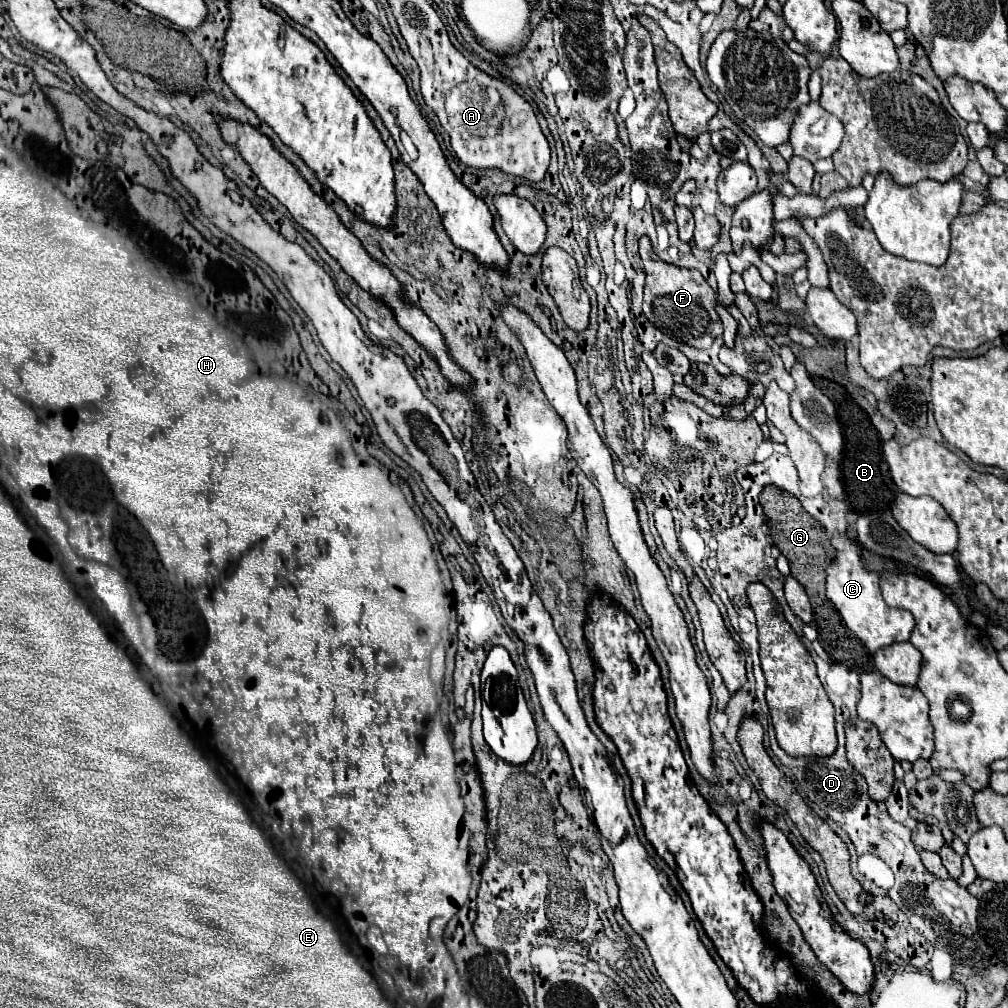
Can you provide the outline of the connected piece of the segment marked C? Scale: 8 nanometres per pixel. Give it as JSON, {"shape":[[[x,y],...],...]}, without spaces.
{"shape":[[[841,535],[835,537],[831,543],[837,549],[837,557],[827,567],[827,597],[841,613],[845,625],[857,635],[857,639],[863,641],[869,653],[875,653],[877,649],[897,641],[909,641],[909,635],[915,627],[913,615],[905,609],[891,609],[885,605],[879,591],[879,575],[863,569],[857,541]]]}

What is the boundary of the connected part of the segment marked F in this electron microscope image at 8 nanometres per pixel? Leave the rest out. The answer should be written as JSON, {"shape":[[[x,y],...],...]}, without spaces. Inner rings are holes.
{"shape":[[[649,237],[639,239],[639,255],[647,273],[647,283],[645,283],[645,303],[643,311],[647,319],[667,337],[687,343],[693,347],[707,349],[711,343],[721,337],[723,327],[721,319],[715,311],[715,291],[709,287],[709,283],[703,279],[703,275],[697,269],[681,269],[673,267],[665,261],[661,261],[653,247]]]}

